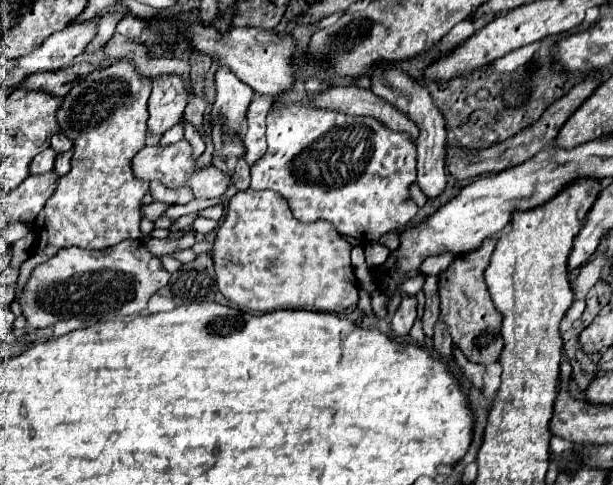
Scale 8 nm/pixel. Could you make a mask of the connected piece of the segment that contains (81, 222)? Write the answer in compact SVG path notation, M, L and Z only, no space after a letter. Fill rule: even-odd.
M119 60L117 64L97 68L87 76L73 82L69 94L61 100L59 112L55 118L59 122L61 134L67 134L73 142L73 158L71 158L71 172L57 180L57 188L51 198L45 202L43 210L39 212L33 234L37 240L35 252L29 256L27 262L21 266L21 274L17 280L16 291L20 293L29 278L29 272L39 266L41 262L55 256L61 248L79 246L79 248L93 248L103 250L107 246L115 246L129 238L141 238L139 222L141 222L141 200L149 190L149 182L137 180L131 172L131 158L145 146L145 132L147 132L147 100L151 94L151 80L145 78L131 62Z

